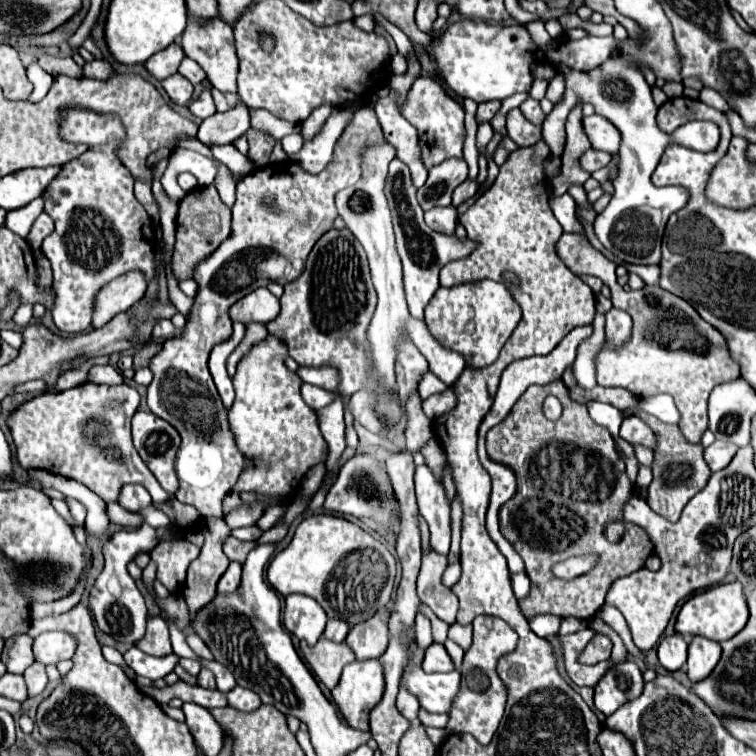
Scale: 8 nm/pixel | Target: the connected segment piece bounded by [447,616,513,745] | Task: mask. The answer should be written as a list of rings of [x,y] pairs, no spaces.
[[[477,616],[473,620],[473,644],[465,652],[463,666],[461,666],[461,690],[453,702],[453,708],[449,712],[449,734],[455,732],[469,732],[473,734],[480,744],[487,745],[491,742],[497,731],[505,711],[507,694],[503,692],[503,682],[497,676],[497,660],[503,654],[509,654],[513,650],[513,632],[501,618],[491,616]]]

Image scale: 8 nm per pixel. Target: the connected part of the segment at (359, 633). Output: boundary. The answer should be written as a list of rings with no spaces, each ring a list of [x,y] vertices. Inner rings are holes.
[[[383,608],[375,618],[369,618],[367,622],[361,622],[359,626],[353,626],[345,638],[345,642],[355,652],[357,660],[367,658],[379,658],[387,648],[387,620],[389,610]]]

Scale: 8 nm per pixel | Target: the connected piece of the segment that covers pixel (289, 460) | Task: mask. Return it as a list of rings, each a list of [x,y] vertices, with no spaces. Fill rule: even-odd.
[[[269,334],[237,364],[235,404],[229,410],[229,424],[239,450],[253,460],[231,492],[255,492],[267,498],[293,496],[307,470],[327,460],[327,442],[321,436],[317,412],[301,398],[303,380],[285,366],[287,344]]]

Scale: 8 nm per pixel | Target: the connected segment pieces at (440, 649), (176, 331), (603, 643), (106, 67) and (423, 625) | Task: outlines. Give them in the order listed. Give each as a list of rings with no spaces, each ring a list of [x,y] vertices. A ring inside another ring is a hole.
[[[433,642],[433,644],[425,650],[425,660],[423,660],[421,668],[423,668],[425,672],[429,672],[429,674],[431,674],[431,672],[451,672],[451,670],[455,670],[449,652],[445,650],[443,644],[437,644],[437,642]]]
[[[159,320],[153,330],[153,338],[159,338],[159,340],[171,340],[171,338],[177,338],[179,334],[183,334],[183,328],[175,328],[171,320]]]
[[[597,632],[593,636],[593,640],[587,644],[585,652],[581,654],[581,662],[583,664],[595,664],[595,662],[609,660],[611,658],[611,648],[613,648],[613,642],[605,634]]]
[[[93,60],[83,66],[83,74],[95,80],[107,80],[113,74],[113,66],[107,60]]]
[[[417,614],[417,622],[415,622],[415,642],[419,648],[427,648],[433,638],[431,638],[431,622],[425,614]]]

